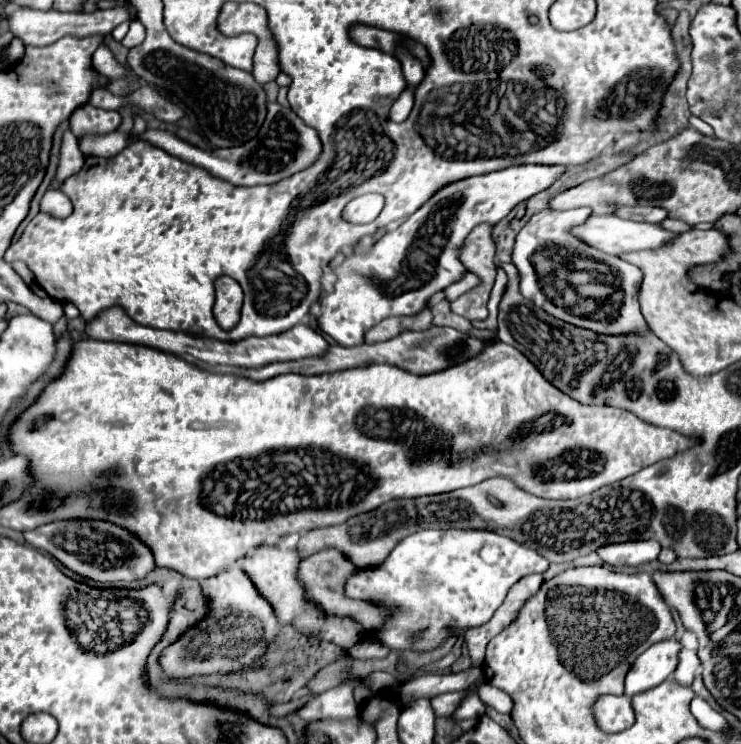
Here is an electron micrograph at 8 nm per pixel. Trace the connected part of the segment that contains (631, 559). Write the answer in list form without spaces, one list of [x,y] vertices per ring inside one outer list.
[[[629,541],[621,545],[605,545],[601,547],[599,557],[611,567],[641,567],[643,563],[655,561],[661,551],[657,541]]]

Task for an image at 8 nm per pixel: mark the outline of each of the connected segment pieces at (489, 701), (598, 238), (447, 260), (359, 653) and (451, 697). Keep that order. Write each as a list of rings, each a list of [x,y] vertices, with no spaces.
[[[481,683],[477,685],[477,695],[479,699],[485,703],[485,705],[491,705],[495,711],[503,711],[503,713],[511,713],[513,709],[513,703],[511,703],[511,697],[509,693],[505,693],[503,689],[497,689],[495,685],[491,683]]]
[[[591,215],[589,221],[573,229],[573,233],[583,237],[583,241],[589,241],[589,245],[597,245],[597,249],[605,249],[605,253],[613,253],[613,255],[641,251],[641,249],[659,249],[663,245],[669,245],[677,237],[677,233],[663,229],[657,223],[637,223],[637,221],[621,219],[617,215],[605,215],[605,217]]]
[[[517,165],[469,177],[437,191],[403,227],[397,227],[391,235],[383,235],[365,253],[353,251],[333,269],[337,281],[333,291],[321,301],[319,329],[341,347],[355,347],[363,343],[363,335],[379,321],[419,313],[427,307],[427,299],[433,293],[457,283],[467,273],[459,251],[477,221],[501,221],[507,215],[505,203],[521,203],[549,189],[565,171],[567,167],[563,165]]]
[[[369,641],[369,645],[353,645],[349,653],[355,659],[383,659],[387,657],[389,649],[385,649],[383,645],[373,645],[373,641]]]
[[[455,691],[455,693],[443,693],[431,699],[431,705],[435,709],[435,715],[453,715],[455,709],[461,705],[461,701],[467,697],[465,691]]]

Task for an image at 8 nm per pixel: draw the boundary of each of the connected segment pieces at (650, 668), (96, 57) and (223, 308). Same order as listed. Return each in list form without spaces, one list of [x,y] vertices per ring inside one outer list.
[[[671,637],[657,641],[645,653],[641,653],[625,679],[625,693],[643,693],[661,685],[679,663],[681,643]]]
[[[101,45],[101,47],[93,53],[93,67],[95,67],[101,75],[105,75],[105,77],[113,77],[113,79],[125,77],[125,69],[113,59],[113,53],[111,53],[105,45]]]
[[[227,275],[217,277],[214,282],[214,288],[214,318],[224,329],[230,330],[237,324],[239,315],[241,315],[243,289],[233,277],[227,277]]]

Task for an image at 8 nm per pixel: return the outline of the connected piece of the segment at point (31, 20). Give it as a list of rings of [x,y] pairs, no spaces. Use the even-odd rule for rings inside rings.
[[[123,7],[115,9],[105,9],[105,11],[95,11],[95,13],[57,13],[55,9],[51,11],[31,11],[31,9],[15,9],[7,15],[7,25],[9,31],[23,41],[23,45],[31,47],[45,47],[55,43],[57,39],[65,35],[75,35],[75,37],[85,37],[85,35],[107,35],[111,33],[119,23],[129,21],[129,13]]]

